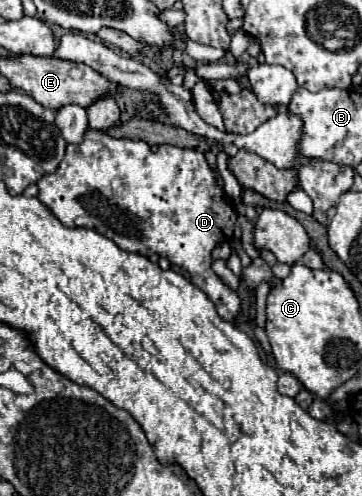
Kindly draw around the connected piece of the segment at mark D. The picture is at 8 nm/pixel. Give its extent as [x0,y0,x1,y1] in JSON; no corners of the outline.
[37,129,241,321]

